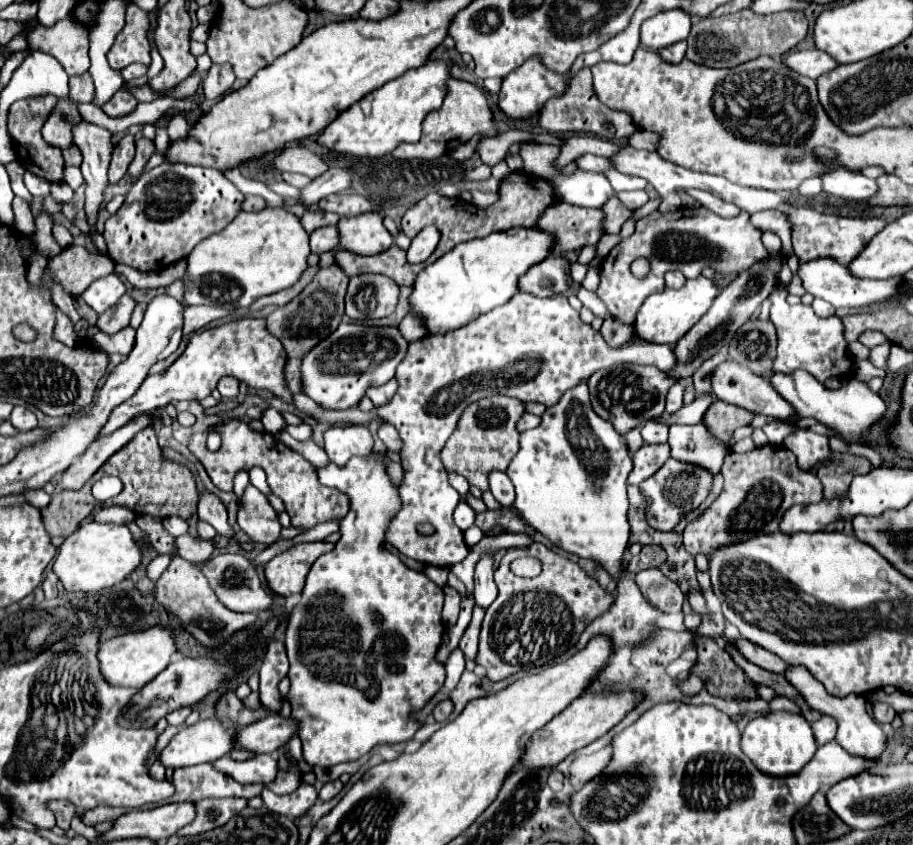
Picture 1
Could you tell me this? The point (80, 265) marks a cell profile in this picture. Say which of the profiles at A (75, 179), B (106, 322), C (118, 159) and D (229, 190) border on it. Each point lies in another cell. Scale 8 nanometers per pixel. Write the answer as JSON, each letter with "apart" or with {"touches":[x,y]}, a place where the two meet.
{"A":"apart","B":"apart","C":"apart","D":{"touches":[111,258]}}

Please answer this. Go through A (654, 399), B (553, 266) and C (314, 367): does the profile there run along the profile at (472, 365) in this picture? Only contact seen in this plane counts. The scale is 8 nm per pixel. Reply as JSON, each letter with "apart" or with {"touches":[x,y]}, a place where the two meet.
{"A":{"touches":[628,363]},"B":{"touches":[541,296]},"C":{"touches":[401,361]}}

